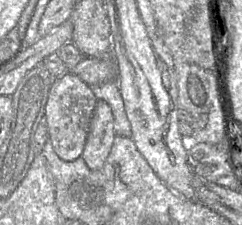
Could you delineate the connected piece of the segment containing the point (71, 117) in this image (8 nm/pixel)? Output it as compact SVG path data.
M67 72L59 78L55 77L45 107L45 118L49 139L60 159L70 162L81 157L97 102L98 99L94 95L91 86L72 72Z

